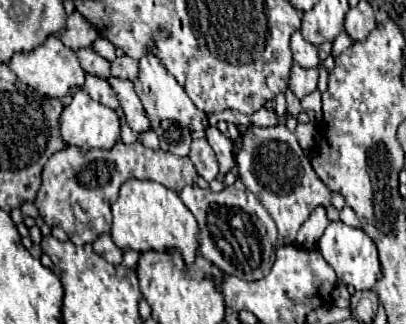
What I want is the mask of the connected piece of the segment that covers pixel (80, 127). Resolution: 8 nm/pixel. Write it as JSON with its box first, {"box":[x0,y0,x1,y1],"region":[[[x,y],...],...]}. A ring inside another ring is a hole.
{"box":[60,90,120,150],"region":[[[78,90],[60,116],[62,138],[84,150],[112,148],[120,140],[120,120],[112,108],[96,104],[84,90]]]}

